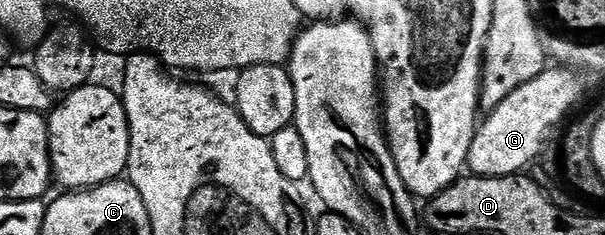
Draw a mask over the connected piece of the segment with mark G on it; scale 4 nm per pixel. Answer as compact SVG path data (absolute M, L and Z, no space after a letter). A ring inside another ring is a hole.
M548 67L542 75L530 79L530 83L522 83L518 91L506 95L506 99L479 122L467 168L478 177L510 177L527 170L524 168L539 155L548 129L554 128L579 103L584 85L575 76L579 77L571 68Z

